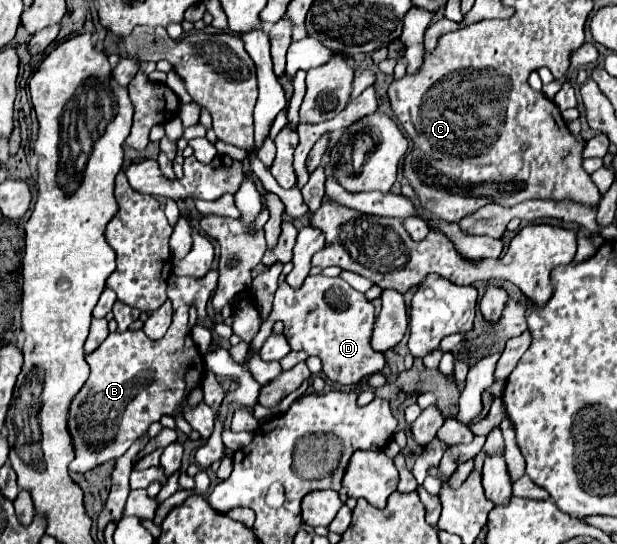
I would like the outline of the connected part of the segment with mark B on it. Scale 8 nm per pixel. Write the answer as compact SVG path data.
M180 306L174 312L174 320L166 332L164 338L160 340L150 340L142 330L126 330L126 332L112 332L108 338L92 352L86 356L86 362L90 364L92 372L78 396L74 398L70 406L70 420L68 428L74 440L74 450L76 456L70 462L70 472L88 472L108 460L120 458L130 444L142 436L152 422L158 422L162 414L172 414L178 404L184 404L184 418L190 422L190 426L200 432L202 440L208 440L212 430L214 430L214 414L212 410L202 402L196 408L186 406L186 396L194 386L200 384L204 376L204 362L200 352L196 350L192 338L190 338L190 328L188 328L188 306Z

